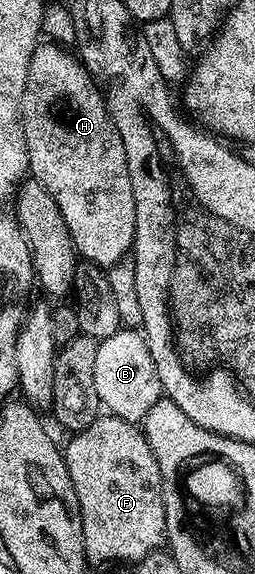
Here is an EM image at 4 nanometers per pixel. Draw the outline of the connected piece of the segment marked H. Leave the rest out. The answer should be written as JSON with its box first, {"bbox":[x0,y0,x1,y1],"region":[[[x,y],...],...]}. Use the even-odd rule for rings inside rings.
{"bbox":[21,42,135,269],"region":[[[41,42],[31,54],[21,125],[29,155],[28,175],[55,198],[78,257],[112,269],[112,264],[124,256],[126,259],[133,247],[135,194],[131,194],[123,138],[111,122],[105,97],[93,75],[68,47]]]}

